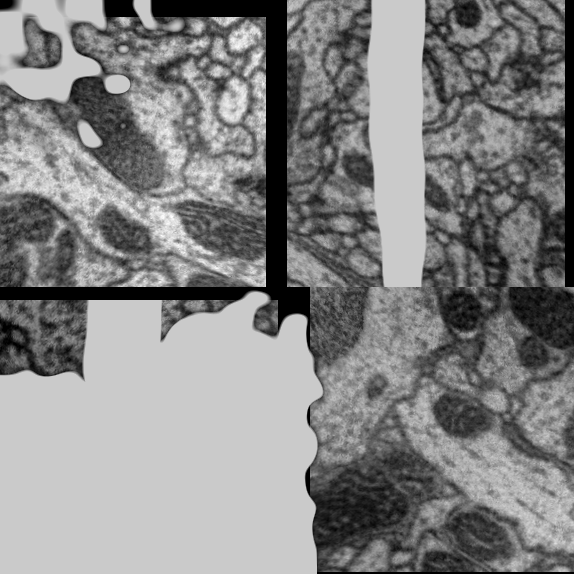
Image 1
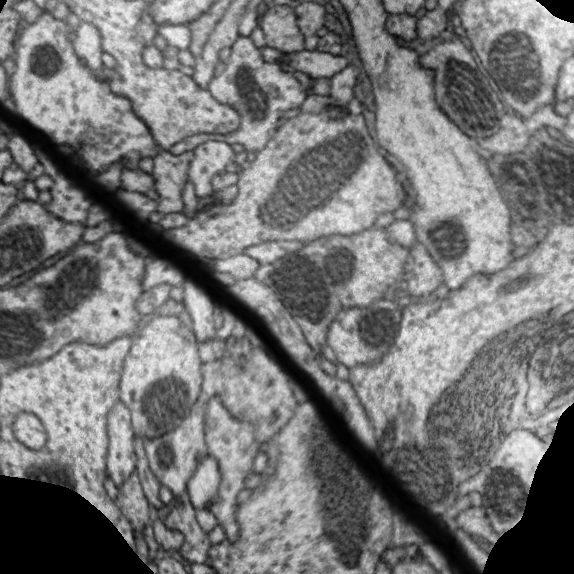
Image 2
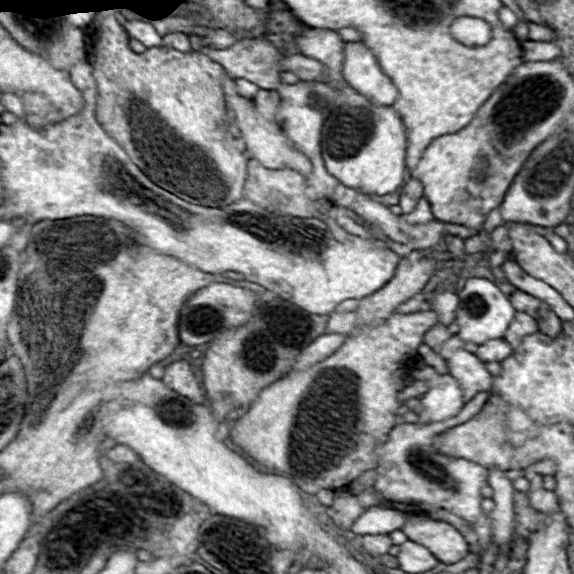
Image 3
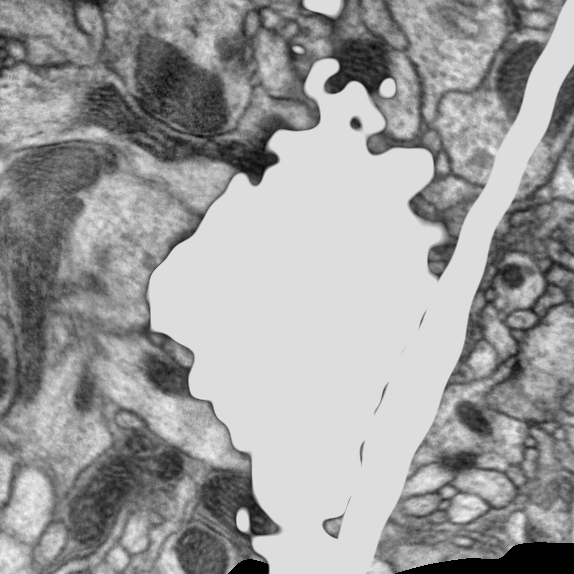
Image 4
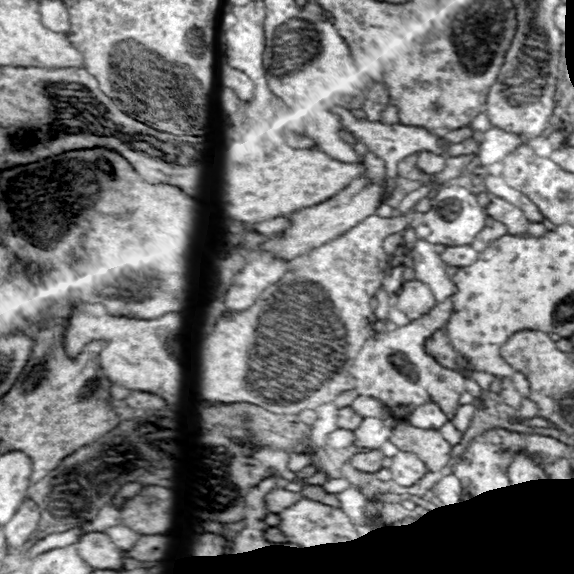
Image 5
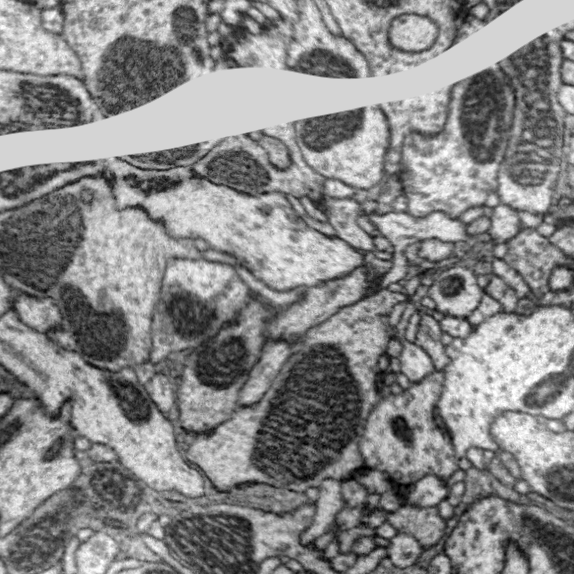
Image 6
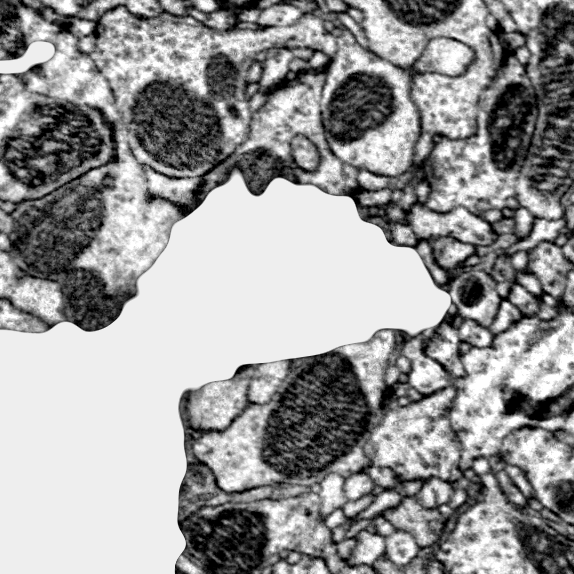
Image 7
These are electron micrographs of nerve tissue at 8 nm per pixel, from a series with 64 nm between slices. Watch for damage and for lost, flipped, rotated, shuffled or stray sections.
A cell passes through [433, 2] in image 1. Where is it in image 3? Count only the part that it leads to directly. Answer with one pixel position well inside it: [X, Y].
[446, 305]

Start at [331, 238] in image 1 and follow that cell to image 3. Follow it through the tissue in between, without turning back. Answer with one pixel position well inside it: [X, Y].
[377, 545]

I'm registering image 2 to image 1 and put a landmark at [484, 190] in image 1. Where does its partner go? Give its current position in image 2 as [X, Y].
[191, 59]

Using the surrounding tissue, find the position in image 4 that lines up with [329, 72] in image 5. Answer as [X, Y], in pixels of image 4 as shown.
[401, 96]

